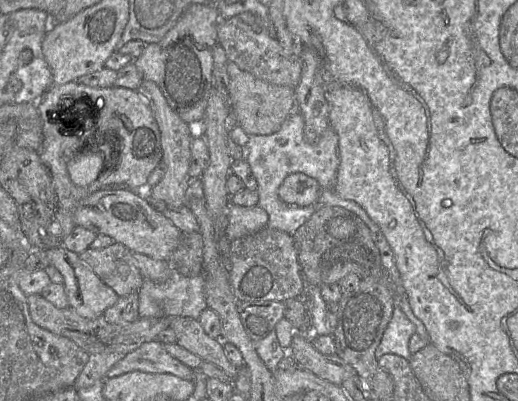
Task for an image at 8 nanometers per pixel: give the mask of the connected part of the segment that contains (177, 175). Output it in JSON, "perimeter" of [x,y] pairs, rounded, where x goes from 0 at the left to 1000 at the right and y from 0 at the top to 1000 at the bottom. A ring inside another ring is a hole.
{"perimeter":[[[276,197],[266,232],[284,252],[309,327],[313,374],[311,404],[319,414],[319,431],[311,451],[288,476],[288,494],[315,504],[326,519],[347,519],[361,506],[361,474],[367,439],[367,364],[378,337],[378,314],[357,307],[326,264],[309,219],[290,200]]]}

